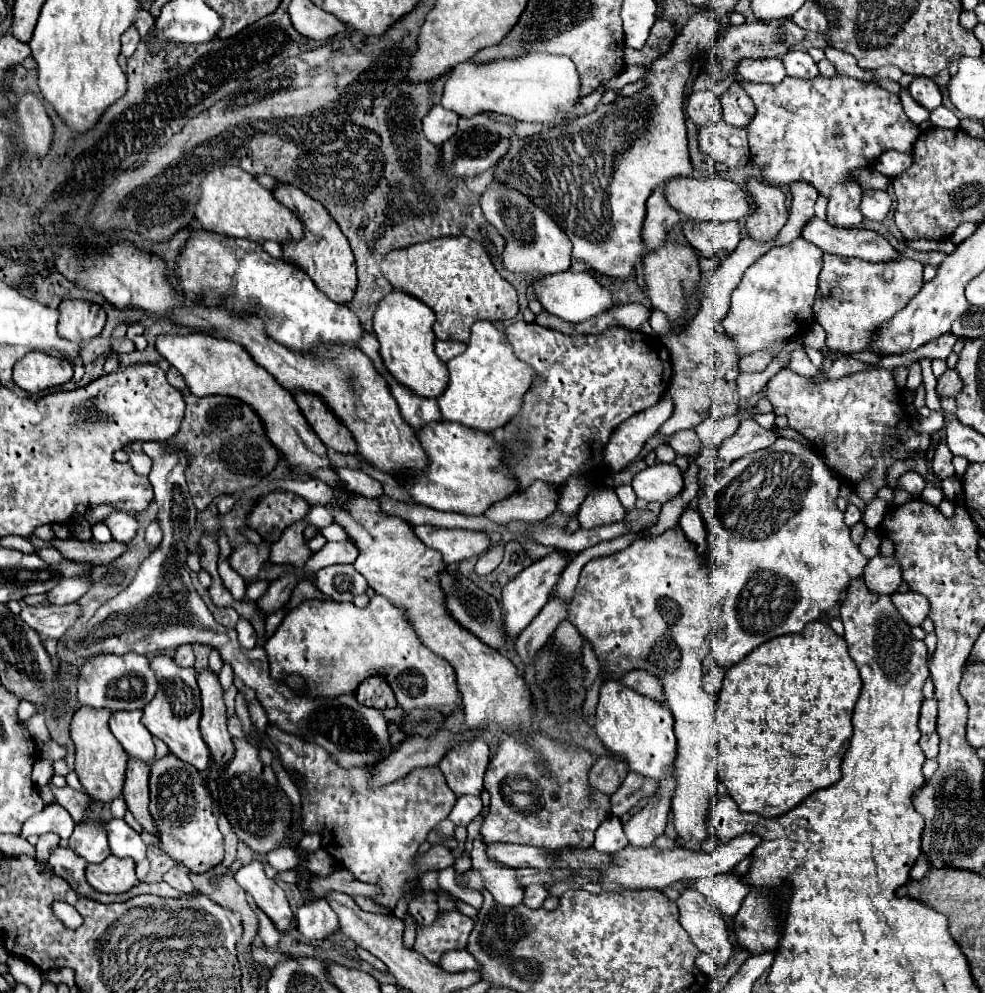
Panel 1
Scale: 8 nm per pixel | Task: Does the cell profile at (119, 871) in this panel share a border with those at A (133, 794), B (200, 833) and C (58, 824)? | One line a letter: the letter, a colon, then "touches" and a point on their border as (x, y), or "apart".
A: apart
B: apart
C: apart

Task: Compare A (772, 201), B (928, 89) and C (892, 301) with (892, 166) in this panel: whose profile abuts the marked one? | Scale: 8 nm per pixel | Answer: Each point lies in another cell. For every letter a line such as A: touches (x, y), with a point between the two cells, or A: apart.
A: apart
B: apart
C: apart

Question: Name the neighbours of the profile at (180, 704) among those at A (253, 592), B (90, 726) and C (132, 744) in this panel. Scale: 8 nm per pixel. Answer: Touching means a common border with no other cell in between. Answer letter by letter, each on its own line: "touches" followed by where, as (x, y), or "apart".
A: apart
B: apart
C: touches (145, 725)

